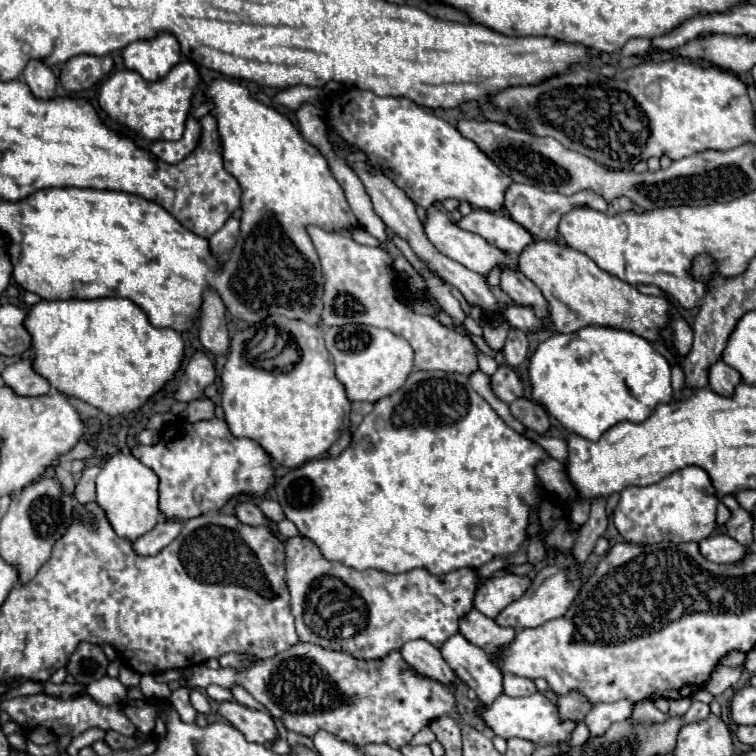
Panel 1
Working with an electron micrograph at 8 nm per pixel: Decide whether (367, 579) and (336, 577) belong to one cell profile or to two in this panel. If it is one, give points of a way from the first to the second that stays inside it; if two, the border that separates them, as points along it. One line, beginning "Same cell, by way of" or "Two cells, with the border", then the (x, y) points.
Same cell, by way of (344, 575)

